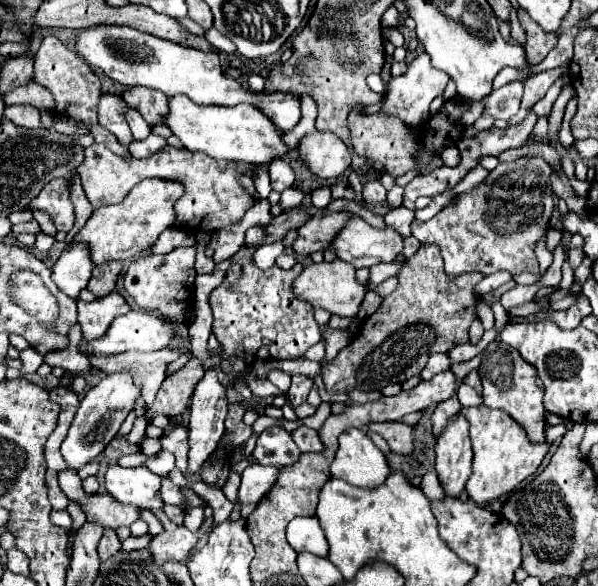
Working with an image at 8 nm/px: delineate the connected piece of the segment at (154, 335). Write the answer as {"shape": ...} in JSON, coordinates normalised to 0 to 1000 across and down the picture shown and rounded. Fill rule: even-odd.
{"shape":[[[214,531],[211,538],[201,538],[187,548],[187,555],[181,558],[177,572],[171,572],[171,578],[137,578],[137,585],[130,589],[130,599],[140,609],[154,609],[154,606],[197,606],[197,602],[211,602],[211,599],[231,599],[231,602],[251,602],[251,599],[264,599],[271,592],[281,592],[284,582],[291,575],[291,558],[268,544],[258,541],[244,531]]]}

